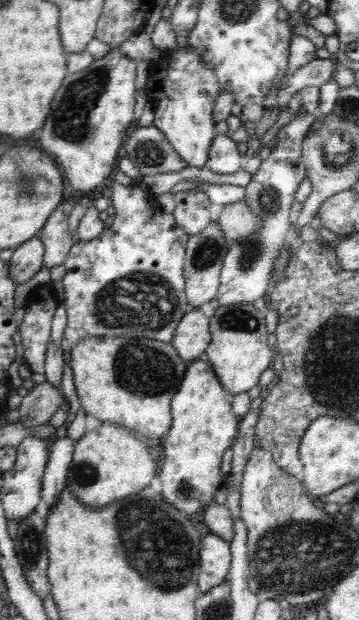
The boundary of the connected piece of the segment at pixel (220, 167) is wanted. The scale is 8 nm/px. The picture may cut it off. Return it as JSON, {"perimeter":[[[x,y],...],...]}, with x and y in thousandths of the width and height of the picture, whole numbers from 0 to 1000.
{"perimeter":[[[602,216],[585,235],[574,271],[602,281],[663,277],[680,261],[680,253],[663,244],[657,231],[630,216]]]}

